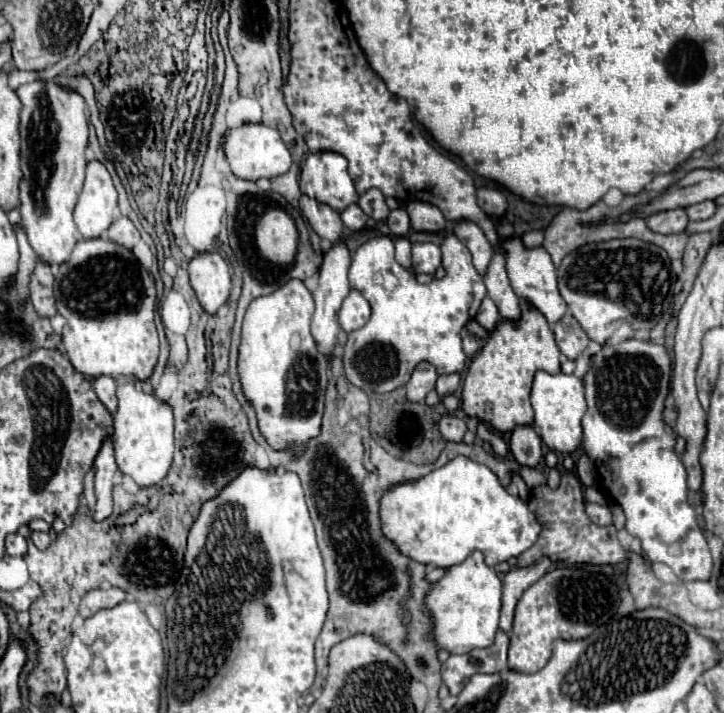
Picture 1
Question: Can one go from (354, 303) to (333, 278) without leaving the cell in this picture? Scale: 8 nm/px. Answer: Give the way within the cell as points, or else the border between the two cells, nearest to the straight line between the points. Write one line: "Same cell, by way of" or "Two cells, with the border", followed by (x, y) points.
Two cells, with the border (340, 329), (338, 323), (338, 313), (341, 309), (343, 300), (349, 295), (349, 292), (352, 289)

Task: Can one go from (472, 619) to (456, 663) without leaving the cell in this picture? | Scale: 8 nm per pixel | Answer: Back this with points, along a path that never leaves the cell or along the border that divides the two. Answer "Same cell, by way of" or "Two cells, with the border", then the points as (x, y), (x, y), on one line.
Two cells, with the border (450, 655), (466, 654), (467, 652), (472, 652), (474, 649), (487, 648), (487, 646), (490, 646), (495, 641), (495, 636), (499, 629)

